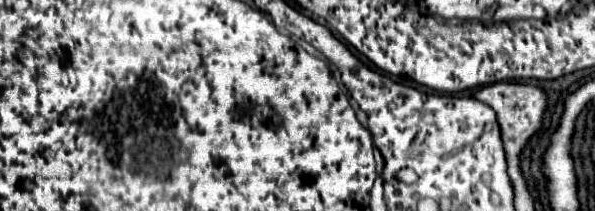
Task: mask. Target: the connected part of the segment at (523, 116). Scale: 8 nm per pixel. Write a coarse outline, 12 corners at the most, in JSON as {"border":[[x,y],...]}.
{"border":[[500,81],[473,98],[495,110],[503,150],[519,170],[525,140],[541,128],[545,92]]}

